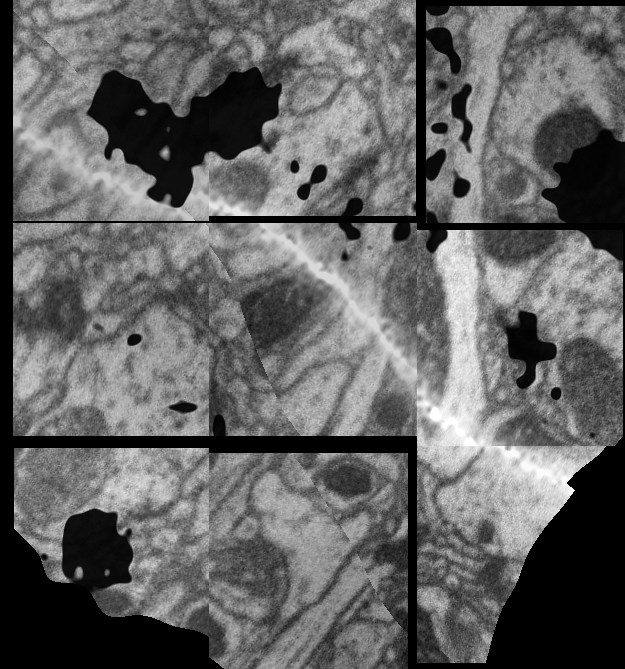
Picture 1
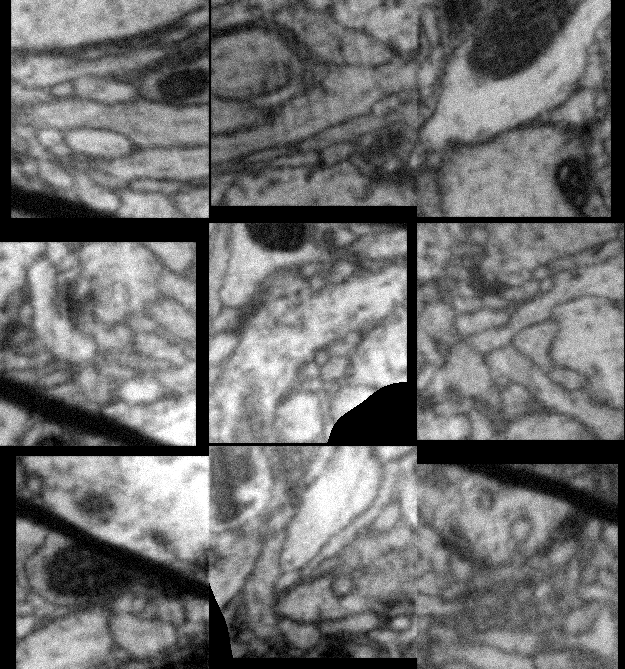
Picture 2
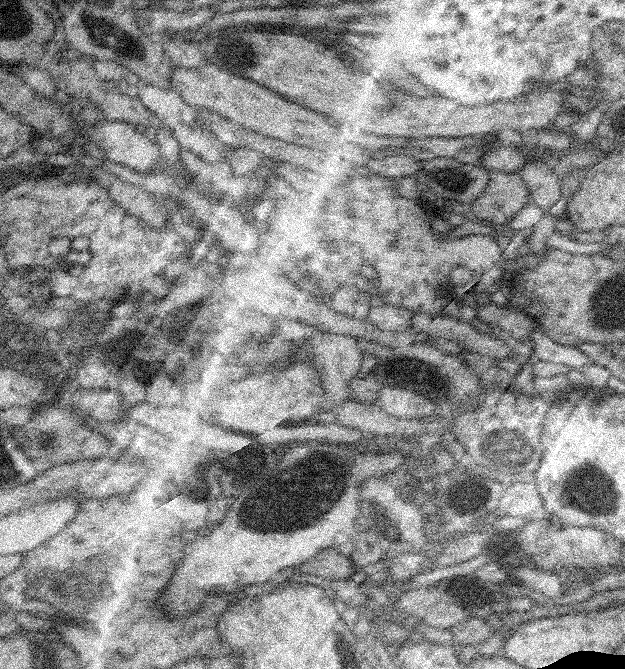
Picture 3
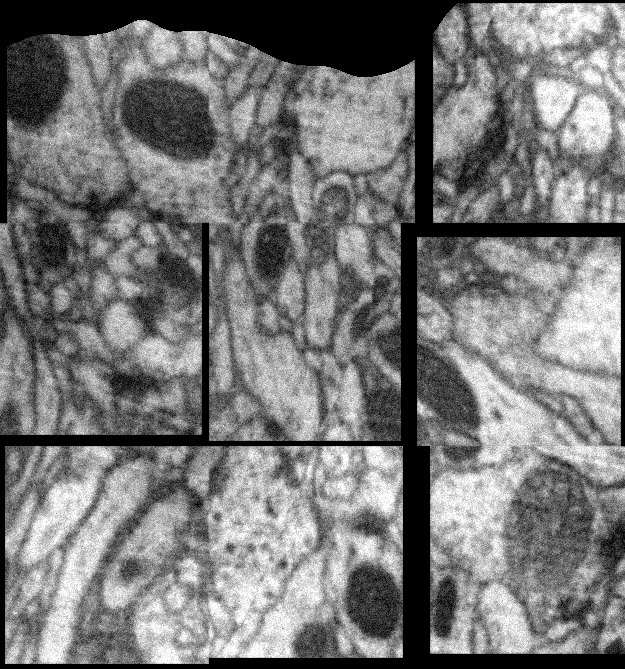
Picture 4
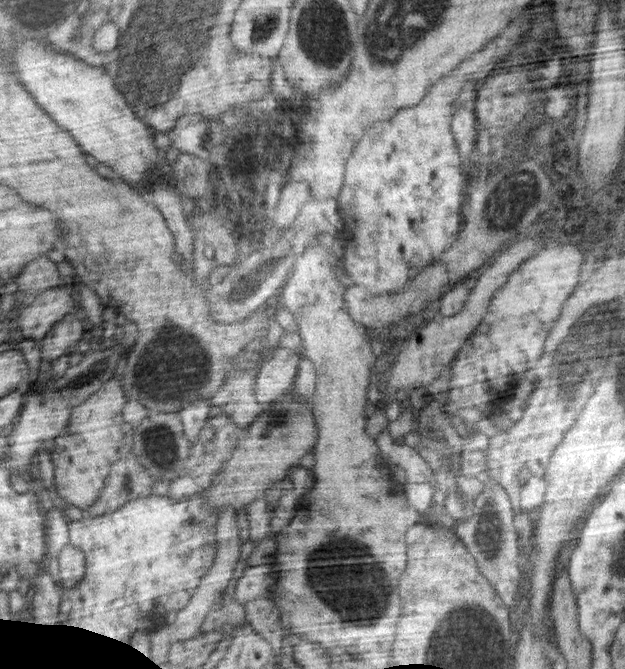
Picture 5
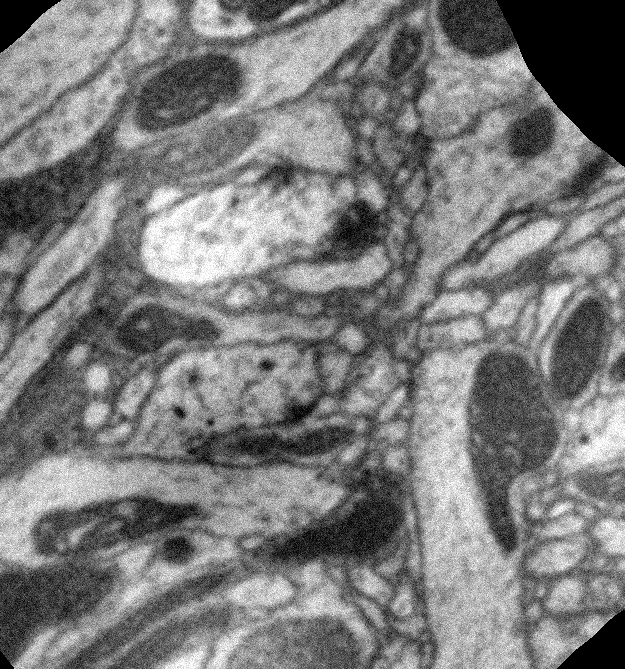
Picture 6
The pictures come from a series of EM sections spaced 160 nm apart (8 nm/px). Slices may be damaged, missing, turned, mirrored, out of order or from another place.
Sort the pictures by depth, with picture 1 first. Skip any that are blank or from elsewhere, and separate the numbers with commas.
1, 2, 3, 4, 5, 6

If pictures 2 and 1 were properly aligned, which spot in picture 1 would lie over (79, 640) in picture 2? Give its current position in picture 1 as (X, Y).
(333, 366)

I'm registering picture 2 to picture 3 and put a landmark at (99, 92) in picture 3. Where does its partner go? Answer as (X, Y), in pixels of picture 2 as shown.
(40, 155)

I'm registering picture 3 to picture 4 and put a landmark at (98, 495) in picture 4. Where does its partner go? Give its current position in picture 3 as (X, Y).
(218, 187)

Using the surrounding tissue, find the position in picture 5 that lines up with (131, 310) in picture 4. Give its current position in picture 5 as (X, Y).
(455, 416)

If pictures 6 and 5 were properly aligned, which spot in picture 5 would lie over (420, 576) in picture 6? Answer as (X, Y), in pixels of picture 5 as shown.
(149, 197)

